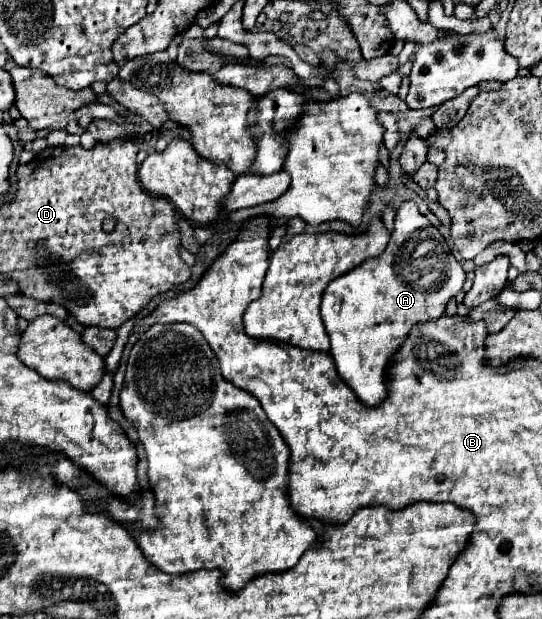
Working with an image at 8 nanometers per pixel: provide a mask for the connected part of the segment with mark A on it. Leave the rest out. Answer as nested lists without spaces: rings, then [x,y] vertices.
[[[406,200],[396,210],[394,230],[384,252],[328,282],[320,312],[330,336],[330,354],[340,378],[352,386],[366,406],[380,404],[388,394],[386,366],[412,324],[440,318],[448,300],[462,290],[464,280],[464,270],[438,228],[420,214],[416,202]]]

